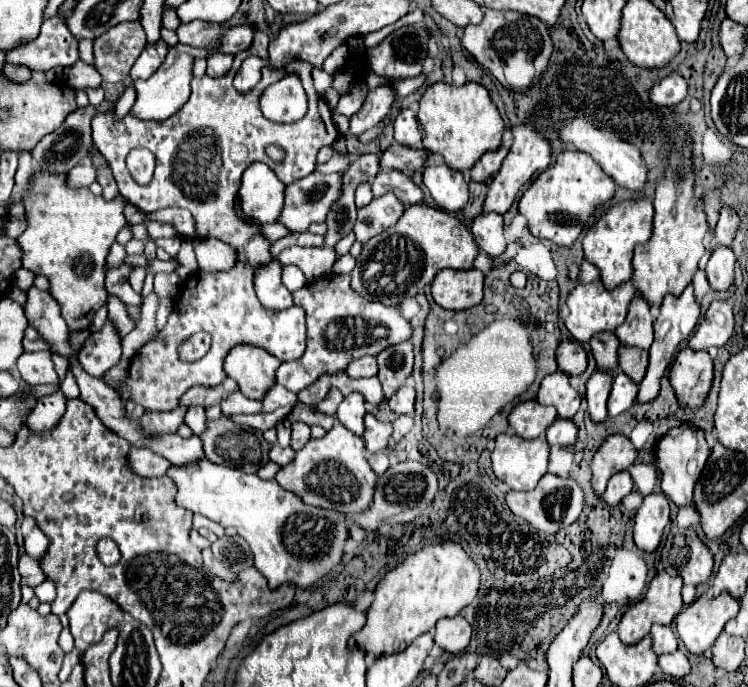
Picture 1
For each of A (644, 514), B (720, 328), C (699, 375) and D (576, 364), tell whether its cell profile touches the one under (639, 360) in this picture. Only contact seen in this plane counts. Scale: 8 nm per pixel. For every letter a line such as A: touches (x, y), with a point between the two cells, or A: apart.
A: apart
B: apart
C: apart
D: apart

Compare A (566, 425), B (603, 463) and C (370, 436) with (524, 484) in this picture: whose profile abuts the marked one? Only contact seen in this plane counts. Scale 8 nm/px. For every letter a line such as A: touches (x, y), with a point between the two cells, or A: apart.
A: touches (546, 440)
B: apart
C: apart

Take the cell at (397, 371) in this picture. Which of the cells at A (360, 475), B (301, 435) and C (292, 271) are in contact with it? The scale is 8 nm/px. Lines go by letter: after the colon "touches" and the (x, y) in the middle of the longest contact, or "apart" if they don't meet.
A: apart
B: apart
C: apart

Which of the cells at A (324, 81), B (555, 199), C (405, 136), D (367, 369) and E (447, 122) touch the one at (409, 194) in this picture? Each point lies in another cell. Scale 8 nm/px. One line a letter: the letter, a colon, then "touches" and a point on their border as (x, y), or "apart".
A: apart
B: apart
C: apart
D: apart
E: apart

